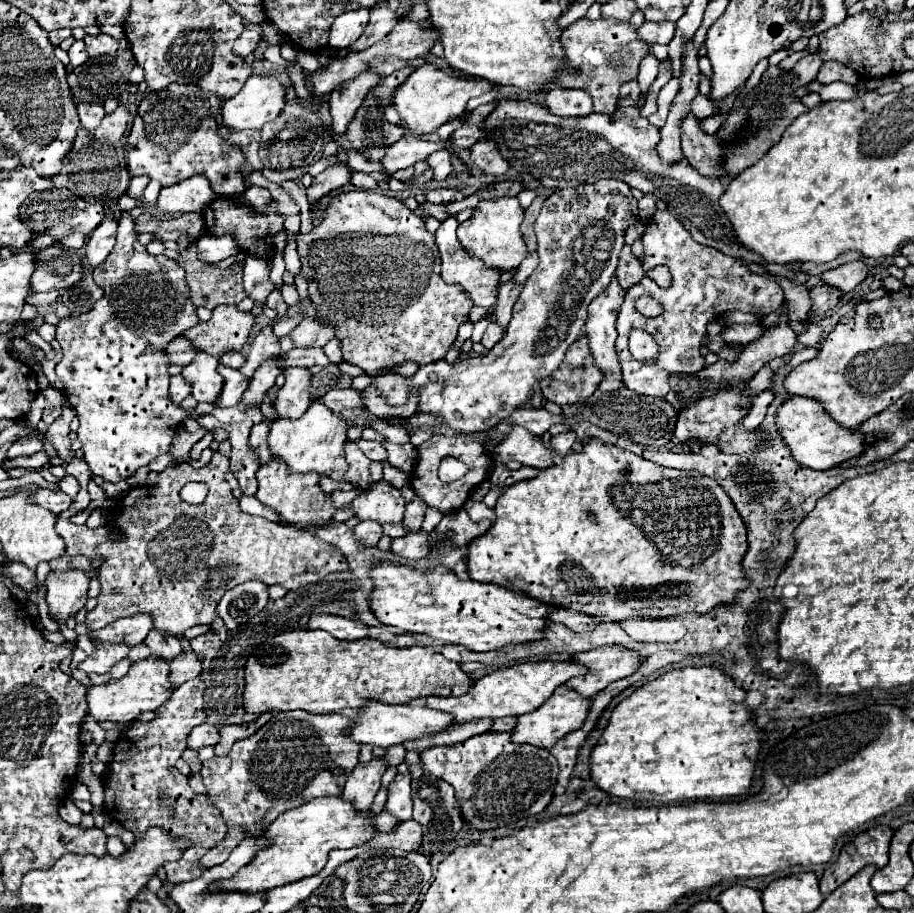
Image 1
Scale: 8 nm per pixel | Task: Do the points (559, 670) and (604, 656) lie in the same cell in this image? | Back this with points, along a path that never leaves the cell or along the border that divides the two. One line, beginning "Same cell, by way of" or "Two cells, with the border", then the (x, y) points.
Two cells, with the border (565, 684), (568, 680), (571, 680), (573, 677), (583, 676), (587, 674), (586, 667), (583, 667), (583, 665), (577, 663), (576, 661), (570, 660)

